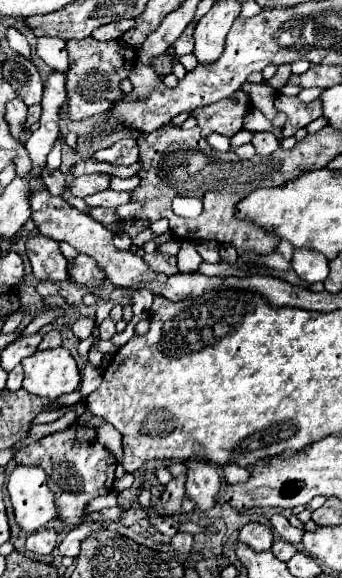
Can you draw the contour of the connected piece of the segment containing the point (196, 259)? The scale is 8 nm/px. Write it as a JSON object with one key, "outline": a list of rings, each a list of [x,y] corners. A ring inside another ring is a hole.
{"outline":[[[184,241],[180,247],[180,253],[178,253],[178,269],[184,273],[192,273],[192,271],[198,271],[200,263],[202,263],[202,257],[194,249],[194,243]]]}

